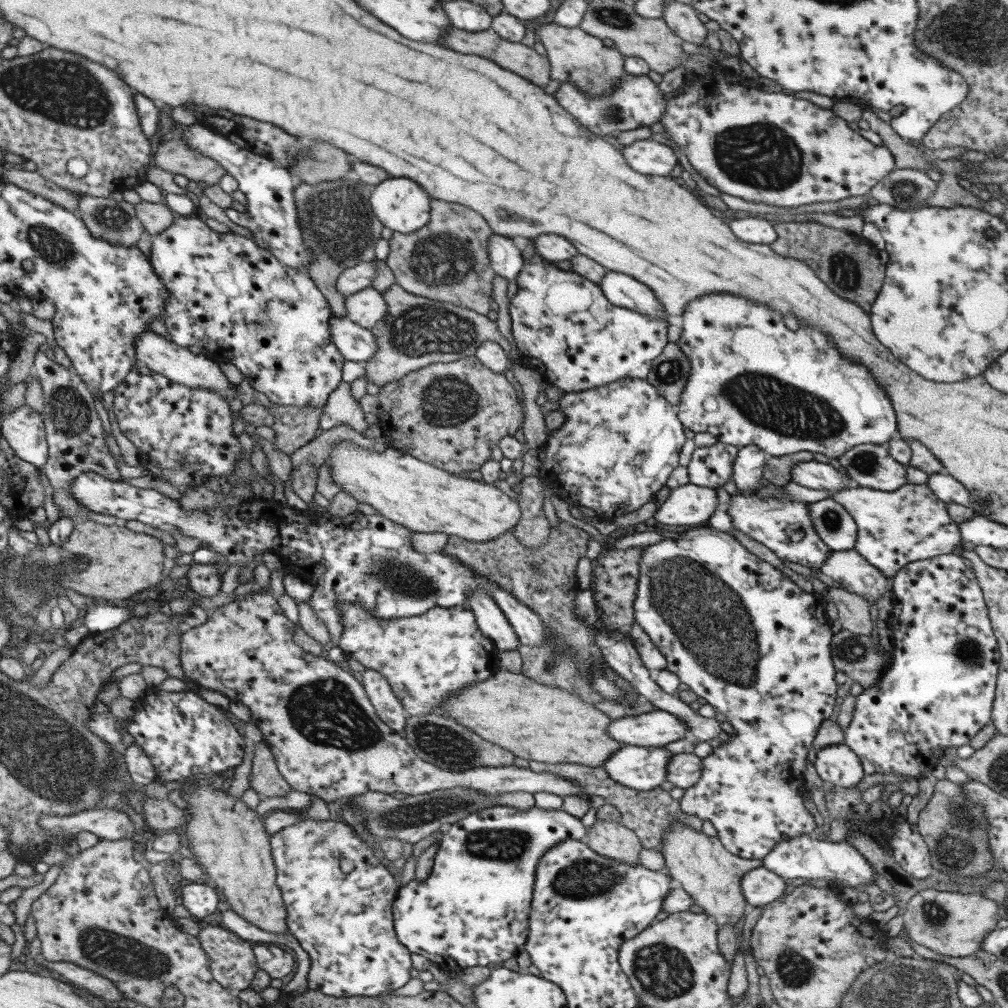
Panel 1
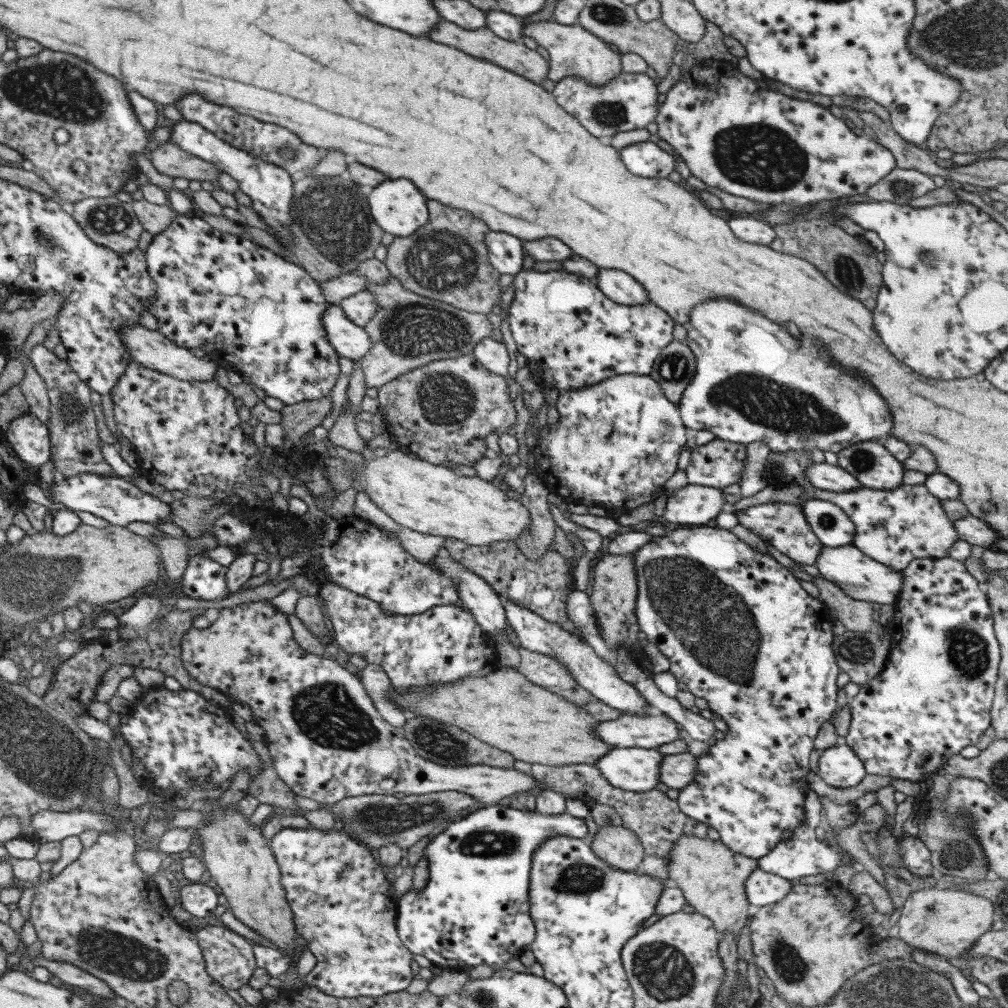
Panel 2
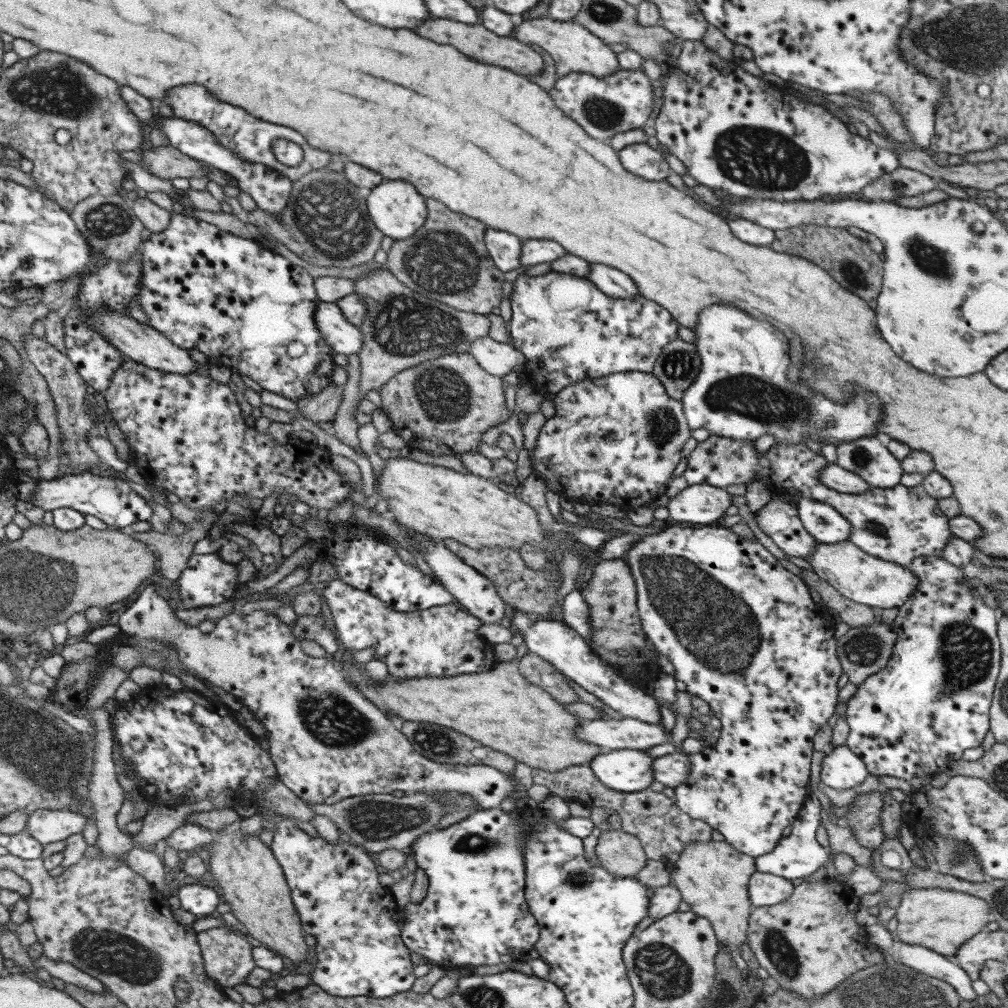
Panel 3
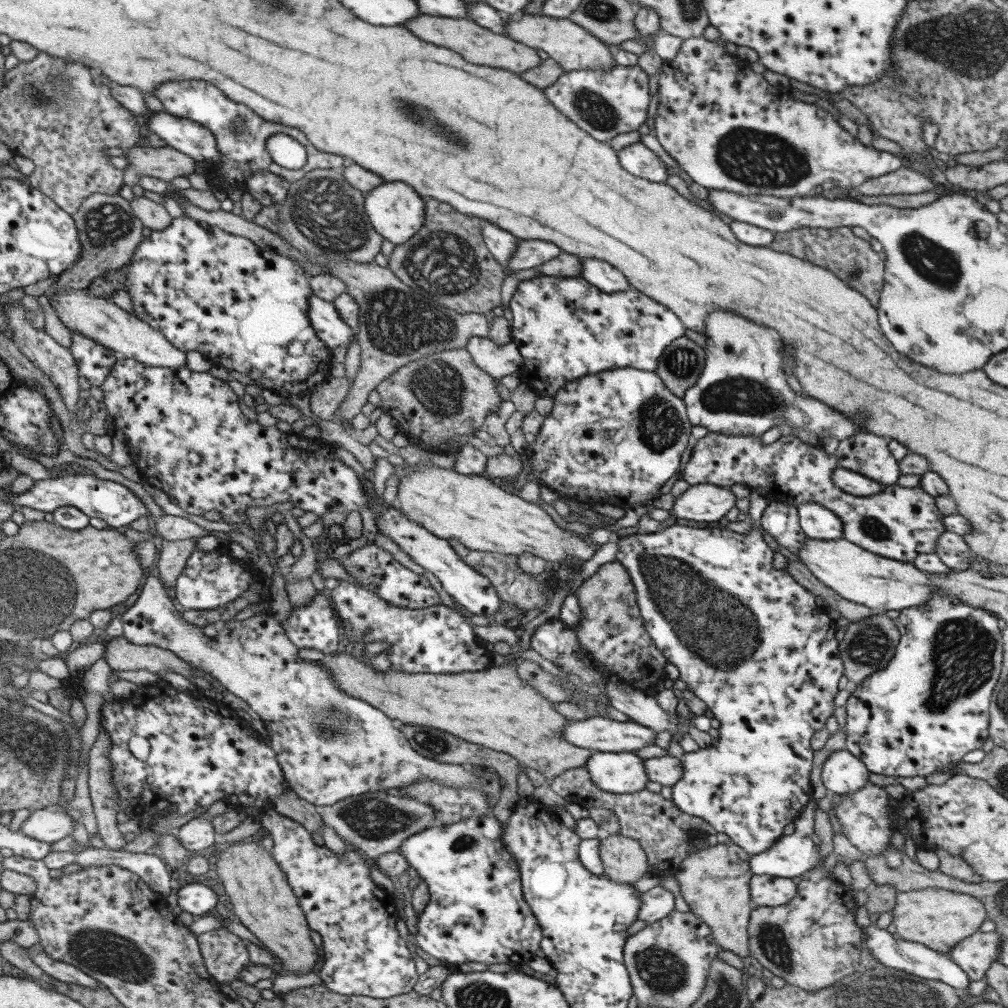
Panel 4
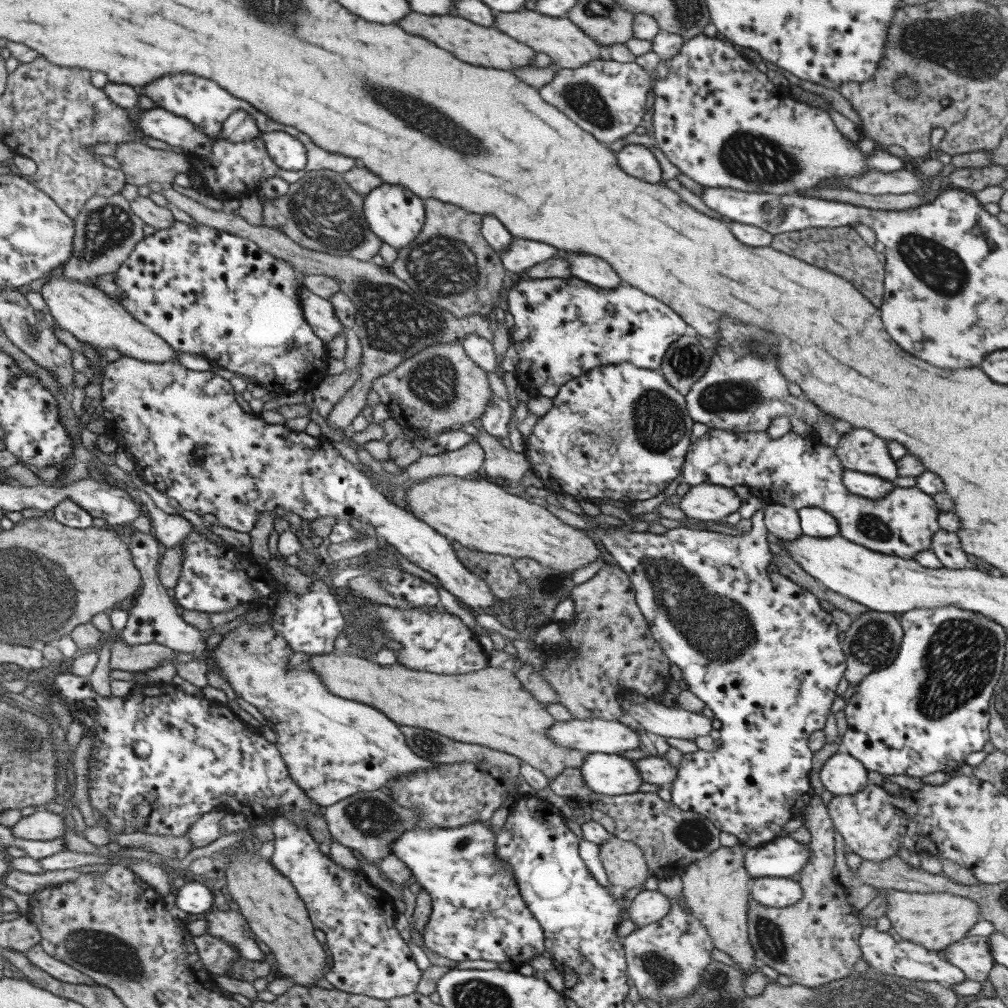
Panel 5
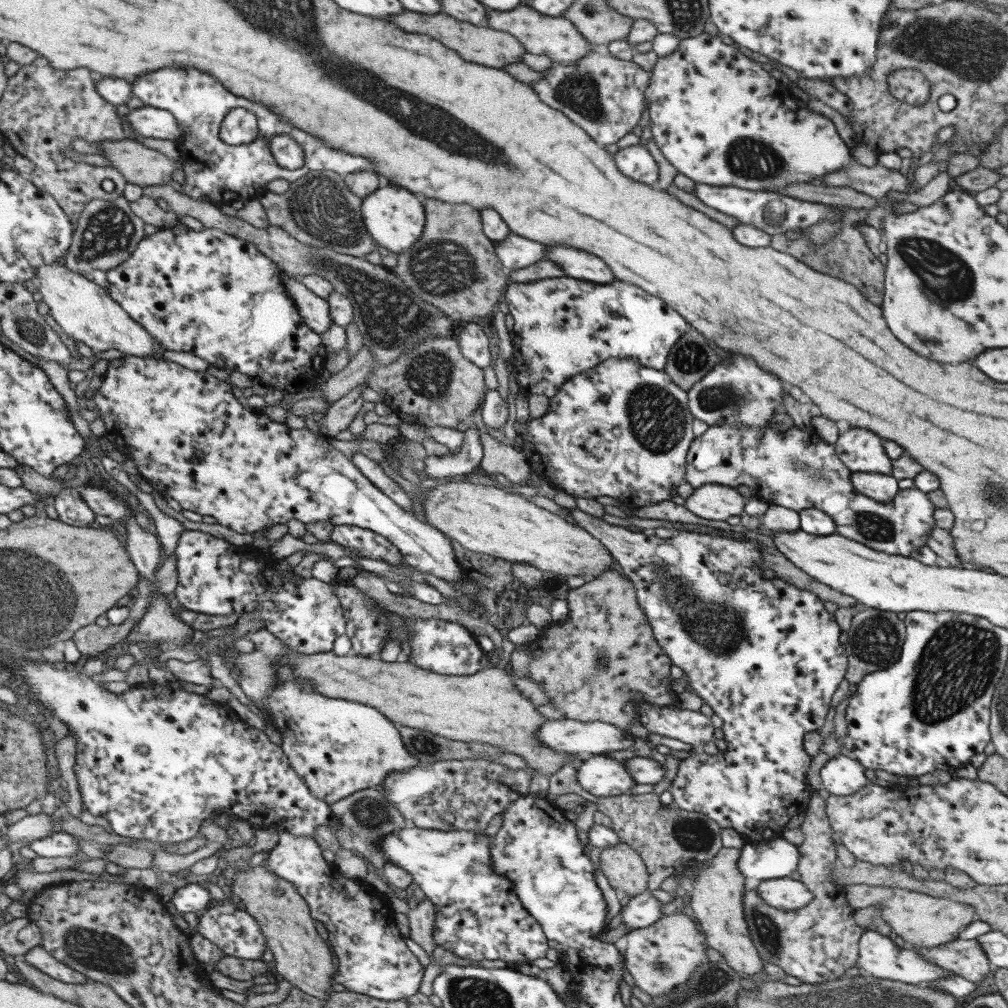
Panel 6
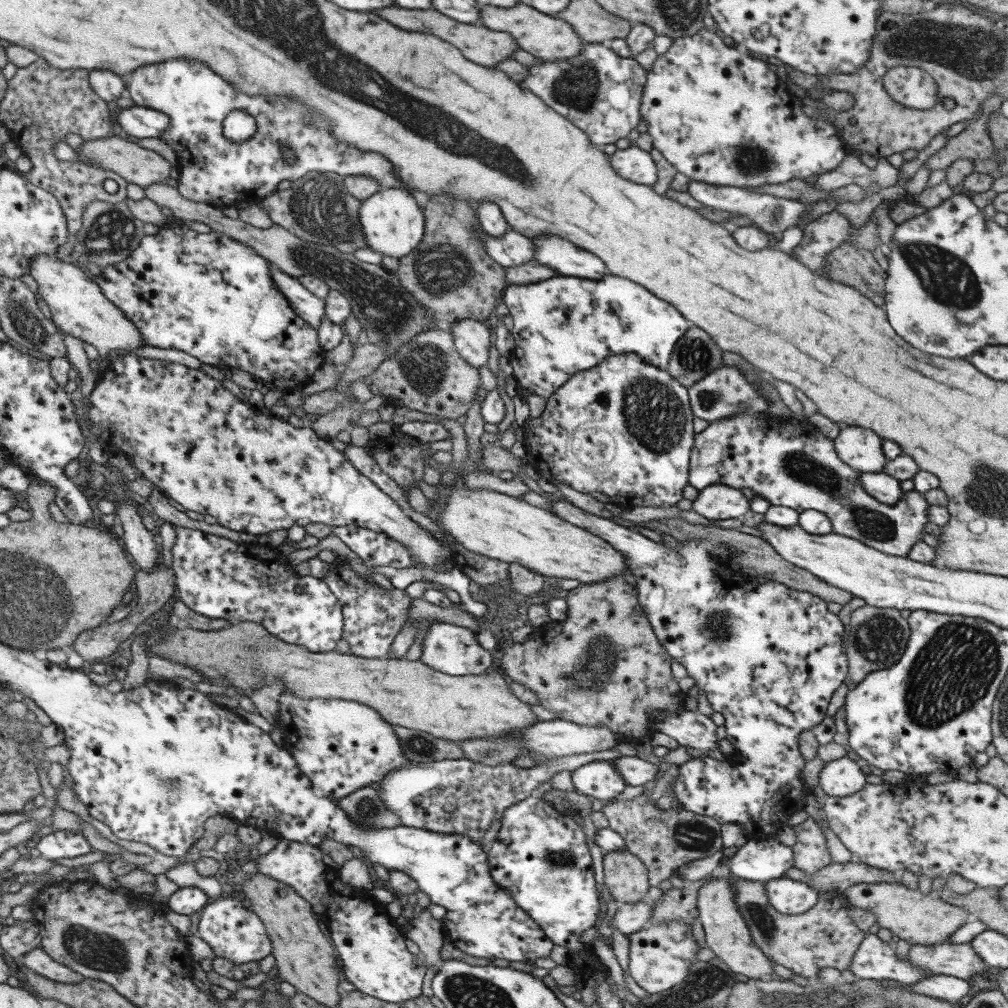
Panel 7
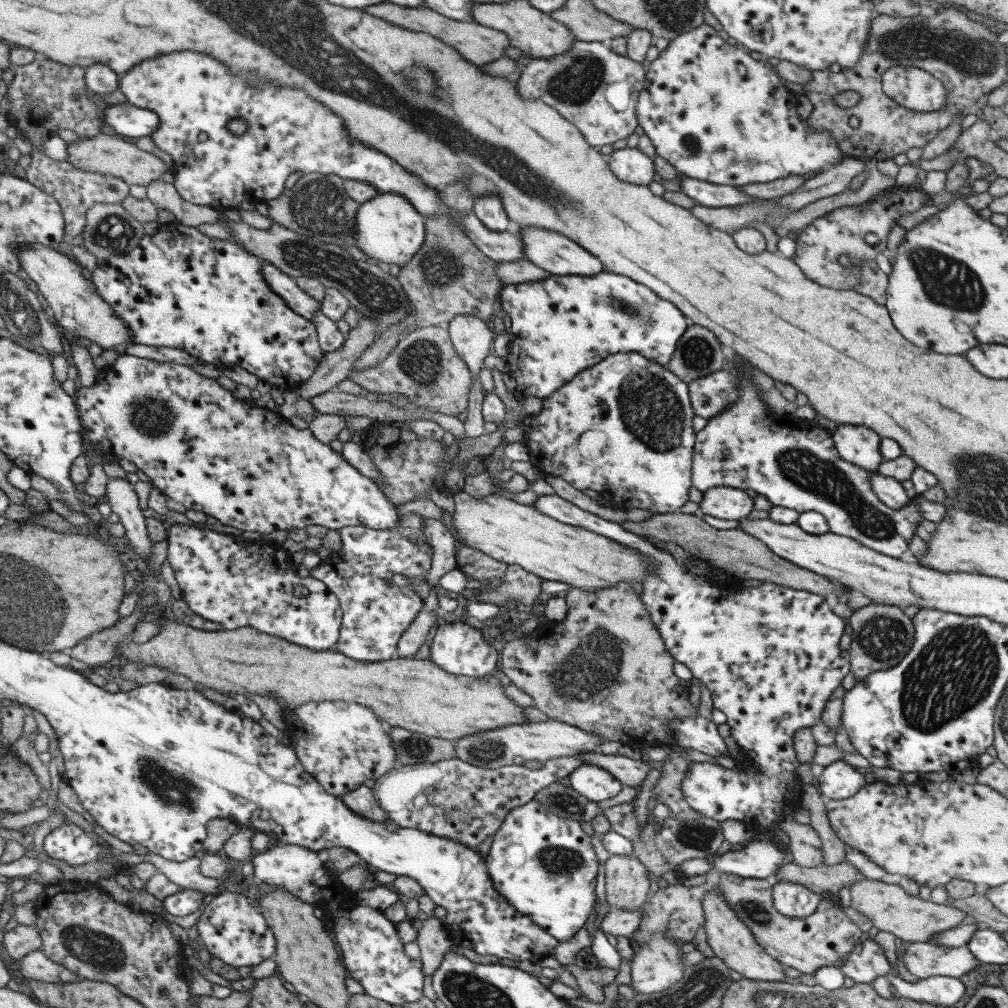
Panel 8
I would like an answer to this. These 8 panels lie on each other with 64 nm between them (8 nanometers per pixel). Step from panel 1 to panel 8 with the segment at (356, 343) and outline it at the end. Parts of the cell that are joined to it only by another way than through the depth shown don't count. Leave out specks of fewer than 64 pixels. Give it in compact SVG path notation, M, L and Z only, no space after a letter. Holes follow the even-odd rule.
M262 260L261 266L263 266L261 273L266 284L269 284L270 288L286 301L288 308L306 320L314 322L316 320L314 312L320 312L321 301L306 294L293 277L284 274L272 263Z

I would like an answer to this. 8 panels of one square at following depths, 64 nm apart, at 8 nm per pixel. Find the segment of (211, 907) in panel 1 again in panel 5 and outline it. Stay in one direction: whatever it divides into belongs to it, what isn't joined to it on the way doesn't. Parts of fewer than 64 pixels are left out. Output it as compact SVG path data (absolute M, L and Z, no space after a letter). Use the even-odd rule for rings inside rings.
M197 881L181 882L175 896L176 906L193 917L201 917L216 902L216 891Z

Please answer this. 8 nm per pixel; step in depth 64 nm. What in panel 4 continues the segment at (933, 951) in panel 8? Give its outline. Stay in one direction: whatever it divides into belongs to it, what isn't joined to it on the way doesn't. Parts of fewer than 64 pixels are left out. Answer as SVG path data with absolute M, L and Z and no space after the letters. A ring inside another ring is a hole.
M976 931L948 953L972 981L983 980L994 961L999 960L999 948L1004 936L995 932Z

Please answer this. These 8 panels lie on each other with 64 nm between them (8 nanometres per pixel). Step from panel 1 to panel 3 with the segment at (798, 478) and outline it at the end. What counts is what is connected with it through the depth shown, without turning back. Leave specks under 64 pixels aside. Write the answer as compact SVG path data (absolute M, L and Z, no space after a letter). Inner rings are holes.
M836 463L825 466L819 479L828 488L849 495L862 494L871 489L871 484L868 484L859 474L846 470Z

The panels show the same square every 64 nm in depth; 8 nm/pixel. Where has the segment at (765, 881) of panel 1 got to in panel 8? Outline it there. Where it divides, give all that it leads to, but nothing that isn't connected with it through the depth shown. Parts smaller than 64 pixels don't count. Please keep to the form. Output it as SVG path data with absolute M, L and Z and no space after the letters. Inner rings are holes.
M774 881L773 905L780 914L790 917L812 916L821 901L821 896L800 883Z

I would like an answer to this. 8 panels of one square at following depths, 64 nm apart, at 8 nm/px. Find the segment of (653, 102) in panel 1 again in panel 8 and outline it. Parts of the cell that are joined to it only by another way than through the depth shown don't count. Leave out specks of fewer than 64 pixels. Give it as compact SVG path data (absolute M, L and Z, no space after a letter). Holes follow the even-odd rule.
M572 41L570 52L552 58L534 58L526 55L517 61L521 71L520 79L515 83L522 98L539 99L542 103L554 108L562 117L569 120L590 146L600 148L604 144L614 144L628 138L639 125L636 104L639 92L646 81L646 65L635 62L629 57L614 53L605 42Z

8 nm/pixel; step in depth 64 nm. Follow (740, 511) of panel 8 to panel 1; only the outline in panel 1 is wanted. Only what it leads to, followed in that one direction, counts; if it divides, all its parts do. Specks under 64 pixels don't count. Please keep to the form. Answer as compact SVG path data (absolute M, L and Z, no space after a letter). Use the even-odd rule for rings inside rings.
M684 484L671 490L666 501L656 511L654 518L667 526L703 526L716 512L718 494L716 489Z

